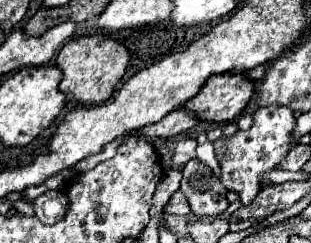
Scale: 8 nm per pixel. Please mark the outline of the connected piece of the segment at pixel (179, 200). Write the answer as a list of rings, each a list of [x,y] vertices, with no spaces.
[[[176,191],[172,195],[172,199],[168,201],[168,205],[164,207],[164,213],[174,213],[174,215],[190,215],[192,209],[188,205],[188,199],[184,197],[182,191]]]

